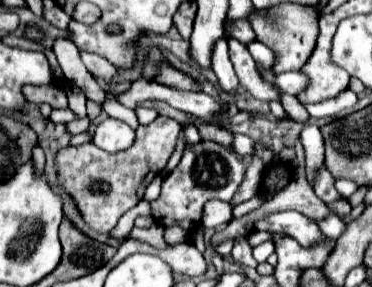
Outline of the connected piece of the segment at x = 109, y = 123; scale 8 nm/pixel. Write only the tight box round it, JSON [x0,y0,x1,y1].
[93,119,135,153]

